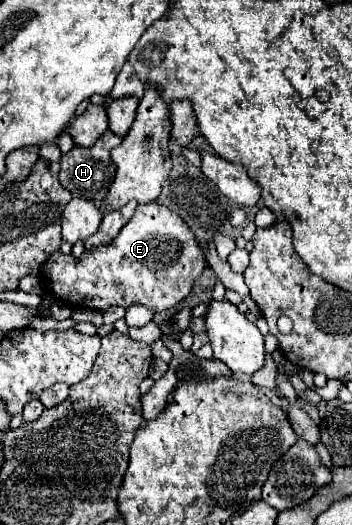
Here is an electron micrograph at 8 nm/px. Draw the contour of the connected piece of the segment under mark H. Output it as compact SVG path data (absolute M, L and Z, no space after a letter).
M108 129L92 147L72 147L60 159L60 183L74 197L88 199L88 201L102 201L114 181L114 175L116 175L116 165L110 157L110 149L116 147L118 143L120 143L120 135L116 135Z

